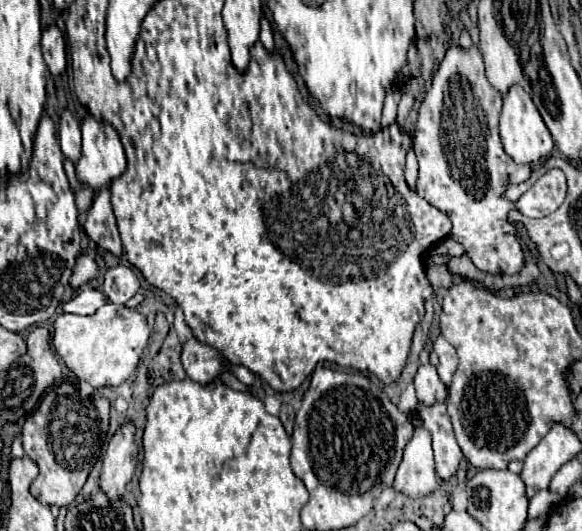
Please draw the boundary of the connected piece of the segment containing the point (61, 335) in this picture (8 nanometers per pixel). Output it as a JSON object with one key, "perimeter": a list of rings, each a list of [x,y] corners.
{"perimeter":[[[115,303],[103,305],[89,317],[61,313],[53,323],[53,347],[65,365],[91,387],[113,387],[127,381],[137,369],[139,357],[147,345],[149,327],[135,309],[119,307]]]}

